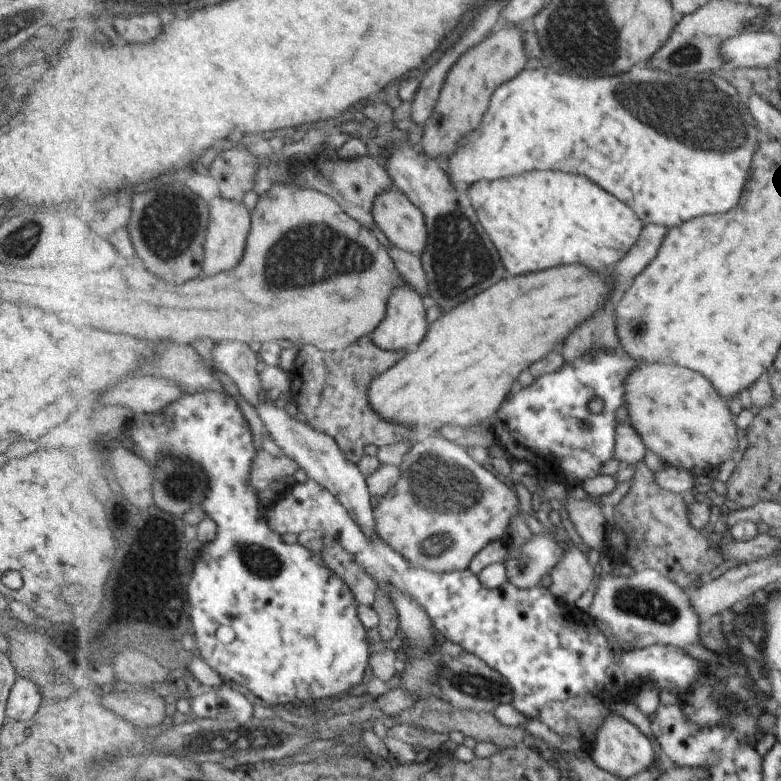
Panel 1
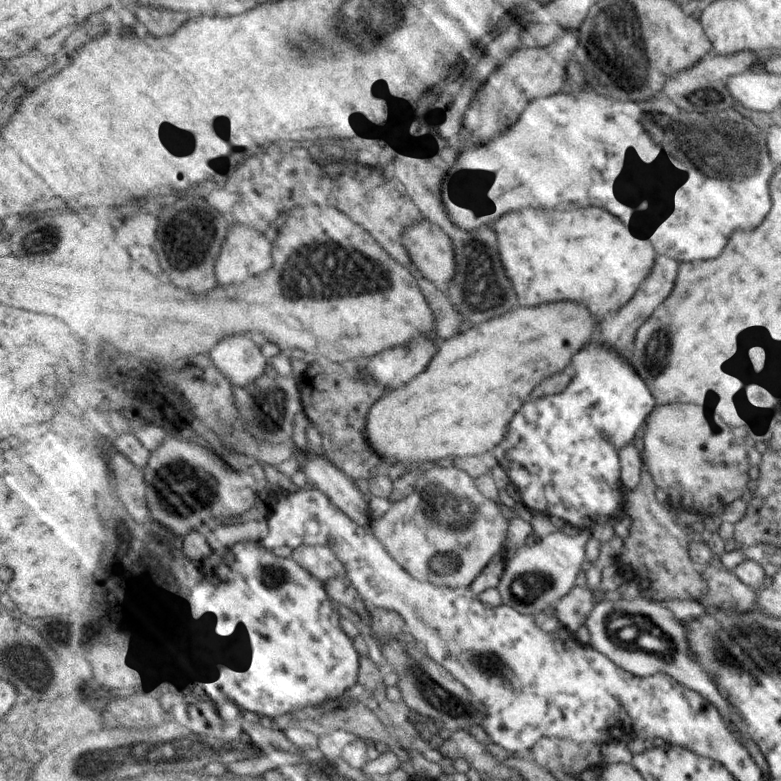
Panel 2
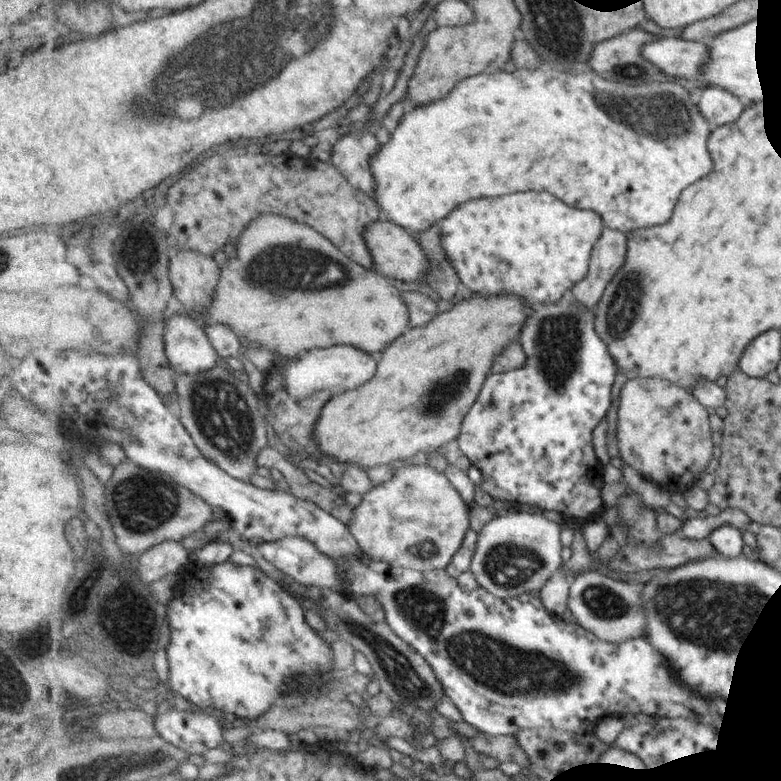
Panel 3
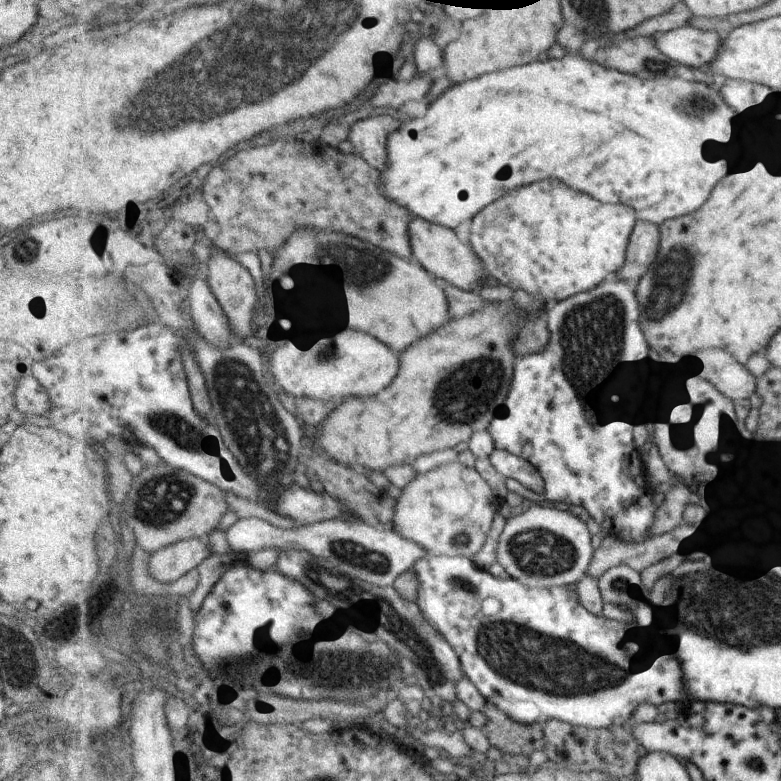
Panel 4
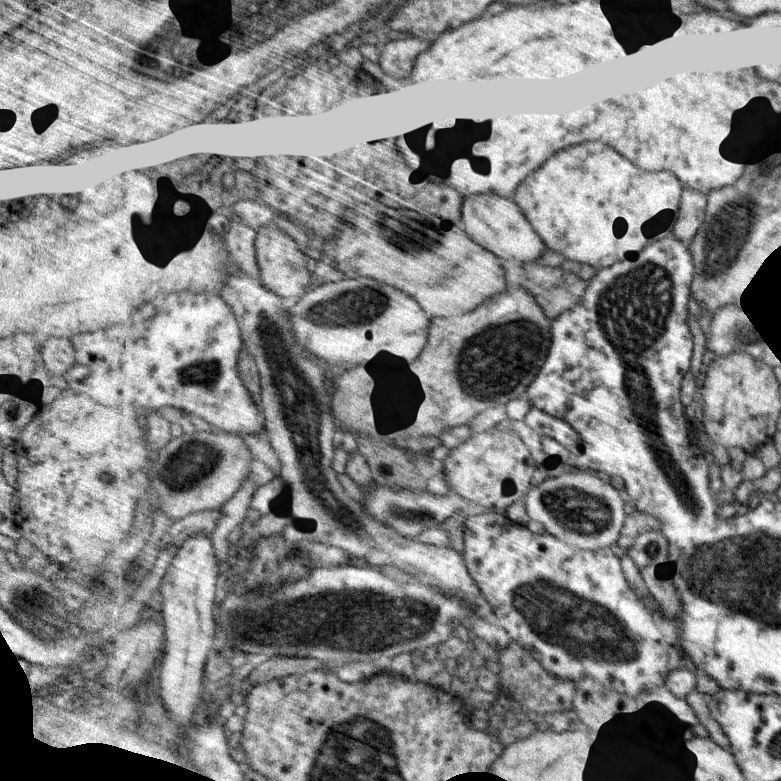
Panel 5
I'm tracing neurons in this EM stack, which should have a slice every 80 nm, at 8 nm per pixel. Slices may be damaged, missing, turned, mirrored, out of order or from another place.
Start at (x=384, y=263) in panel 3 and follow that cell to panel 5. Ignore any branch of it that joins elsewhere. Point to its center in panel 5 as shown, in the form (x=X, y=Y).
(x=498, y=224)

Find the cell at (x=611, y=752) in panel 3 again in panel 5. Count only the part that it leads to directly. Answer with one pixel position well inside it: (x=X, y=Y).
(x=718, y=771)

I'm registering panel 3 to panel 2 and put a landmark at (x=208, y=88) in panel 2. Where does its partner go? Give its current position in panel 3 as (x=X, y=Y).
(x=146, y=95)

